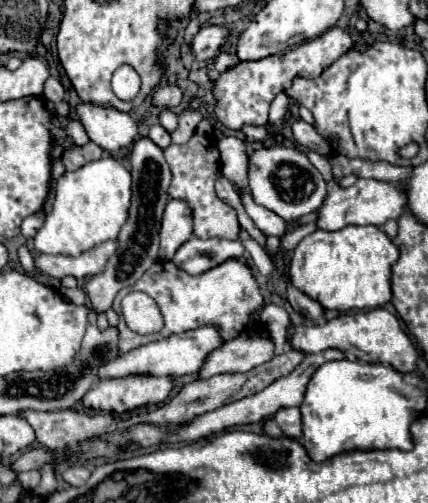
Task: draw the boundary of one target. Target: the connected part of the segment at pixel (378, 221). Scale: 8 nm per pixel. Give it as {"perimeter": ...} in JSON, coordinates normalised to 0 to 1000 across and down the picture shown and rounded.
{"perimeter":[[[720,302],[720,318],[748,338],[748,346],[757,350],[757,358],[766,366],[766,386],[762,386],[752,410],[738,417],[738,425],[743,425],[738,449],[748,457],[780,461],[780,457],[794,457],[794,453],[818,449],[818,445],[832,445],[832,449],[836,445],[893,449],[902,437],[925,437],[930,429],[939,429],[949,421],[949,390],[944,390],[935,366],[888,362],[888,358],[869,358],[869,354],[836,354],[836,362],[827,370],[799,374],[776,354],[771,326],[766,326],[766,318],[757,310],[748,310],[738,302]]]}

